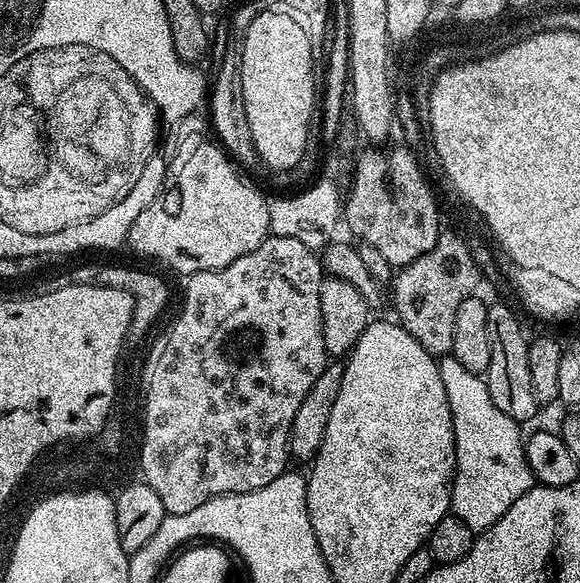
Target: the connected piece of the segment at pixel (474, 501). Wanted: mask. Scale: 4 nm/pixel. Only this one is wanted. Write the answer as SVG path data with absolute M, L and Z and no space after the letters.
M452 355L440 358L437 366L443 378L443 391L447 391L447 407L451 407L455 431L457 469L453 473L453 494L449 500L451 513L480 535L535 484L527 463L522 426L495 407L484 376L467 371Z

